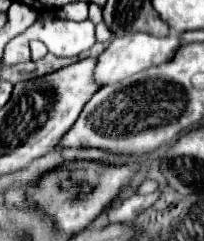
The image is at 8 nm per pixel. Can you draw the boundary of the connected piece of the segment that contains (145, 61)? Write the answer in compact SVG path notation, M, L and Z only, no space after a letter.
M124 34L122 38L114 38L108 50L104 50L98 56L98 62L94 68L94 82L102 88L108 84L116 84L124 78L130 78L132 74L138 74L146 68L168 62L170 58L174 58L178 46L180 46L180 40L176 34L170 34L166 38L154 38L150 34Z

